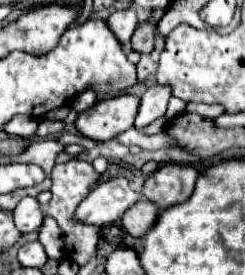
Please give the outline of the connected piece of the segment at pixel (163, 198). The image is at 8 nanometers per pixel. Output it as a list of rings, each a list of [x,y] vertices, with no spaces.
[[[169,163],[147,175],[141,193],[161,209],[167,209],[191,197],[197,177],[199,173],[195,171],[195,167]]]

